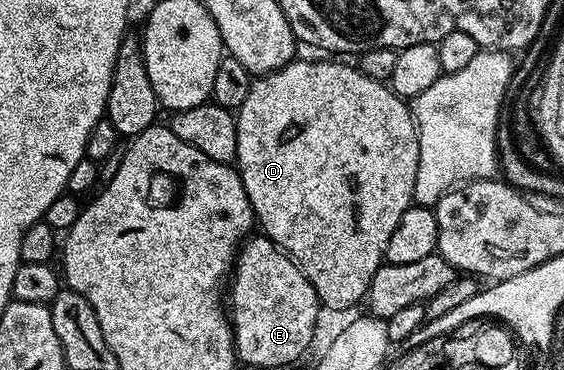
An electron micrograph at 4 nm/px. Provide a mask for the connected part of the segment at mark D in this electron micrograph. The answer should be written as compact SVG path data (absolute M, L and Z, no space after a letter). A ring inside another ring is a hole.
M298 57L278 71L257 76L251 82L248 97L244 97L244 105L240 105L236 112L238 120L236 170L248 193L248 201L252 205L260 231L262 227L261 234L272 240L280 250L285 251L294 260L294 264L304 273L304 277L308 277L312 289L316 289L318 302L323 308L331 307L334 311L342 311L345 307L354 307L365 300L372 277L378 272L378 268L383 266L388 237L392 237L392 229L396 229L400 217L404 217L404 213L414 203L416 165L420 161L420 145L418 128L414 125L414 116L405 98L392 91L383 80L368 77L357 66L349 67L346 64L349 62L329 63L326 59L329 58L322 57L319 63L309 63L308 60Z

